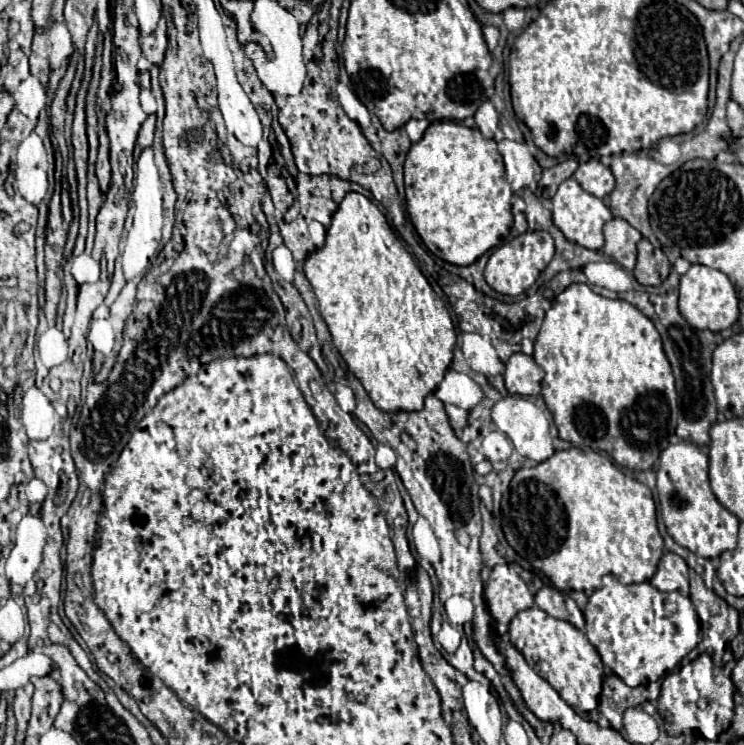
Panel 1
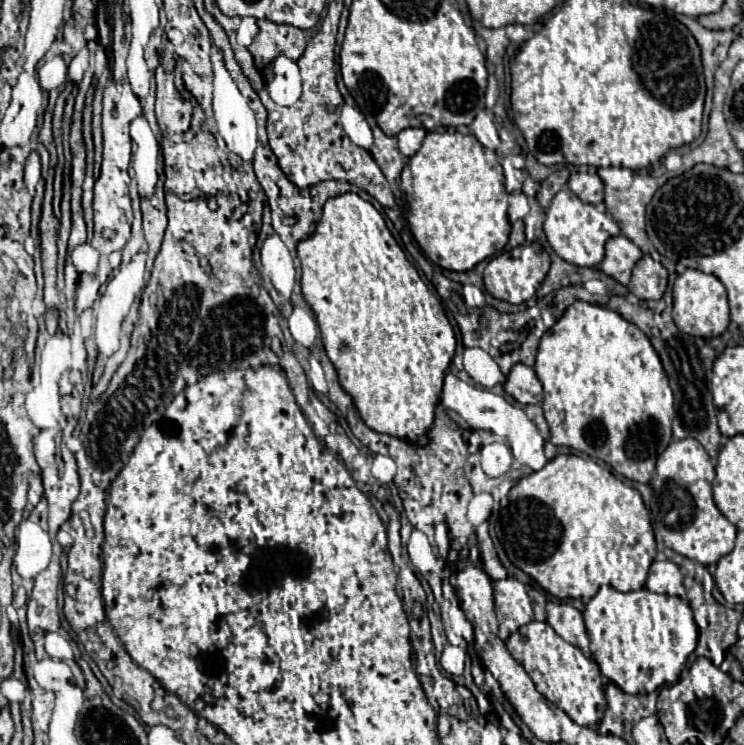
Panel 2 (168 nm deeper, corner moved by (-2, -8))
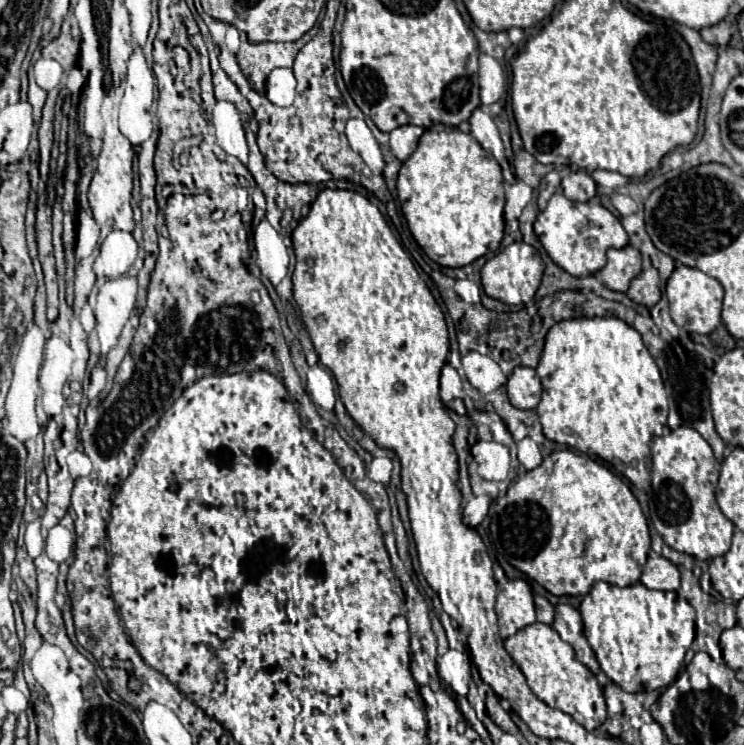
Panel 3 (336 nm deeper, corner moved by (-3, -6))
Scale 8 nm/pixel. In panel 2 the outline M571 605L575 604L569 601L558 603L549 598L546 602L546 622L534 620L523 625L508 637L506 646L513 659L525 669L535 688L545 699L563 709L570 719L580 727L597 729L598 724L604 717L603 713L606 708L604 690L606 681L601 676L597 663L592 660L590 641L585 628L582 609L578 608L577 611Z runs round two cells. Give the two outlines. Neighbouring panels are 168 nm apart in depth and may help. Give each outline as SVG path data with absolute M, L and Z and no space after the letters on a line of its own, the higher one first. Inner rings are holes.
M549 598L546 602L546 622L559 637L579 647L585 657L592 658L582 609L578 608L577 611L571 605L575 604L569 601L558 603Z
M537 620L514 631L508 637L506 646L545 699L563 709L580 727L597 729L606 708L606 681L595 660L585 657L579 647L559 637L547 622Z

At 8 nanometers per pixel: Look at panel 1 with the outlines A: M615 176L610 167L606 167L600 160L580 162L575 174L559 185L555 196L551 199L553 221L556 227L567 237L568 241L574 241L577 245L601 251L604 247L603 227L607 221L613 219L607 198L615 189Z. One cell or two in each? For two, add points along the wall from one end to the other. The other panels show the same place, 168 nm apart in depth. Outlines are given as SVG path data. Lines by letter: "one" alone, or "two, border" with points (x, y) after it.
A: two, border (571, 176), (585, 190), (604, 200)

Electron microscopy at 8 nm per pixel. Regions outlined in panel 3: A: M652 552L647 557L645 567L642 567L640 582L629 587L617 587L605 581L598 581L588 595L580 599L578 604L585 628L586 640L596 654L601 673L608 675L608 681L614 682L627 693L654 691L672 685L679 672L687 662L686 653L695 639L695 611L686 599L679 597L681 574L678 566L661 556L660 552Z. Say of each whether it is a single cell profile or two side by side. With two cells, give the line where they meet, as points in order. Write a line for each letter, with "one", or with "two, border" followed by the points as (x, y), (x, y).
A: two, border (640, 582), (649, 588), (676, 592)

